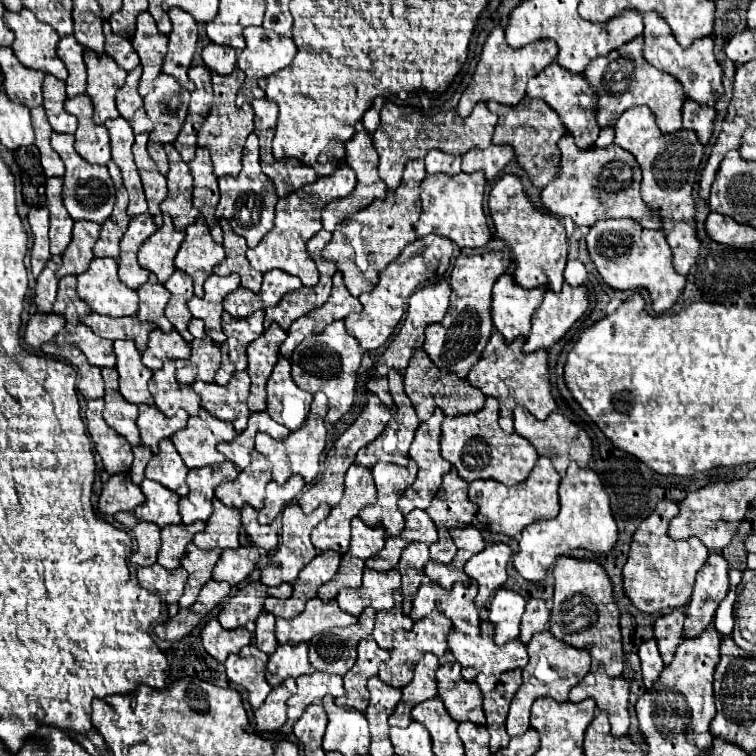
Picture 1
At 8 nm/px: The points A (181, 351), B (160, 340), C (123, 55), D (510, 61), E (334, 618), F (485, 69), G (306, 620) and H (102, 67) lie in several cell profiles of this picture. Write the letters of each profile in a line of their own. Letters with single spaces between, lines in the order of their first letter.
A B
C
D F
E G
H

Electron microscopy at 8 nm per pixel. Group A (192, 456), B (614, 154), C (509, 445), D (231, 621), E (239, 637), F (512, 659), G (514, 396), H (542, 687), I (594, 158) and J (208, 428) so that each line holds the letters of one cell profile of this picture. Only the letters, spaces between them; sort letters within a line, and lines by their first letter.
A J
B I
C
D
E
F
G
H

